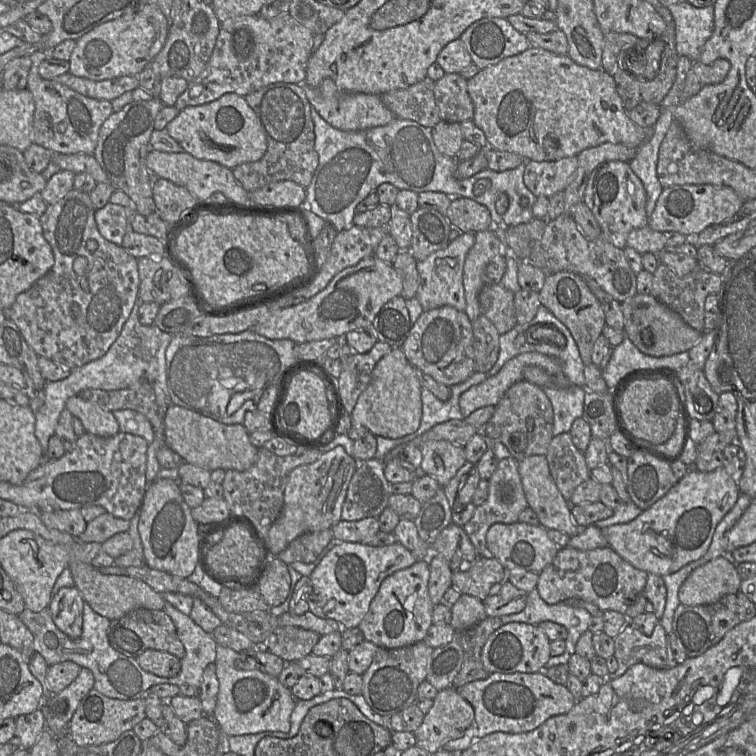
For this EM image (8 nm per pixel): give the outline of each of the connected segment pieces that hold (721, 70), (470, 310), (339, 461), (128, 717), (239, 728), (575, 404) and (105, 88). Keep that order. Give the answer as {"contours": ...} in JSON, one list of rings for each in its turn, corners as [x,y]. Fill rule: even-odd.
{"contours":[[[[717,59],[709,65],[695,61],[688,71],[681,102],[688,100],[700,92],[706,85],[719,84],[724,81],[730,69],[727,59]]],[[[488,229],[475,233],[475,243],[466,256],[463,269],[465,312],[471,321],[481,315],[478,295],[486,285],[486,267],[501,253],[502,243],[493,231]]],[[[342,446],[322,453],[311,464],[294,468],[284,489],[284,503],[277,519],[268,531],[267,545],[272,555],[282,552],[298,536],[331,529],[341,520],[342,506],[349,482],[357,468],[357,461]]],[[[157,684],[144,692],[143,697],[135,700],[119,700],[107,697],[92,689],[80,702],[68,726],[68,735],[78,746],[97,746],[118,739],[124,732],[133,728],[146,718],[145,698],[155,695],[169,701],[179,695],[180,687],[173,684]]],[[[217,645],[215,665],[219,691],[213,718],[223,736],[257,734],[264,731],[288,732],[290,716],[296,705],[291,689],[283,686],[277,677],[259,669],[236,669],[234,663],[237,657],[238,652]]],[[[569,385],[565,387],[542,387],[549,398],[553,413],[553,436],[569,433],[577,418],[582,417],[586,388]]],[[[68,72],[54,80],[86,97],[110,102],[125,92],[131,92],[139,87],[137,76],[122,76],[108,80],[93,81],[74,76]]]]}

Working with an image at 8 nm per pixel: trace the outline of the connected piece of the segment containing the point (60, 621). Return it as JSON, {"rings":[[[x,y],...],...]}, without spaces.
{"rings":[[[76,586],[61,588],[51,599],[49,611],[55,625],[67,636],[77,639],[82,634],[84,599]]]}

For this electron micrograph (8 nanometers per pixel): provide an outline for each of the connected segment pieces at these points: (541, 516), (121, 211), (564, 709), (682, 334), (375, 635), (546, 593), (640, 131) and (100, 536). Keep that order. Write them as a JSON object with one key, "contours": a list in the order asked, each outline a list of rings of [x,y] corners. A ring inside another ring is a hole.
{"contours":[[[[532,455],[518,461],[518,471],[529,507],[536,513],[540,525],[545,529],[558,530],[570,537],[577,535],[581,528],[574,522],[571,504],[558,490],[544,455]]],[[[108,202],[96,210],[95,221],[103,238],[115,245],[122,245],[124,235],[130,229],[130,214],[125,207]]],[[[544,672],[491,673],[487,678],[476,680],[456,688],[474,708],[474,721],[460,737],[446,742],[442,749],[453,753],[463,752],[474,742],[494,732],[523,733],[536,729],[552,716],[568,713],[575,705],[572,693],[565,685],[553,682]]],[[[636,294],[621,303],[624,315],[624,334],[642,353],[654,357],[688,352],[701,339],[702,332],[689,326],[679,314],[651,294]]],[[[417,560],[413,565],[386,577],[372,599],[368,612],[358,625],[364,639],[379,648],[396,649],[423,641],[432,623],[434,605],[428,592],[429,560]]],[[[569,546],[560,548],[554,560],[540,573],[536,589],[548,604],[557,604],[572,598],[594,603],[601,611],[614,610],[625,614],[636,596],[643,593],[648,573],[632,566],[611,547],[578,550]]],[[[543,48],[527,50],[481,69],[467,80],[474,105],[474,124],[483,131],[489,148],[513,152],[525,161],[555,161],[576,157],[588,148],[603,143],[619,143],[639,148],[646,141],[646,130],[629,117],[611,74],[577,64],[568,54],[558,55]]],[[[140,510],[137,511],[130,521],[105,513],[88,522],[84,533],[74,538],[85,543],[96,542],[102,544],[115,534],[128,532],[133,541],[134,552],[140,559],[143,559],[143,545],[138,532],[139,518]]]]}

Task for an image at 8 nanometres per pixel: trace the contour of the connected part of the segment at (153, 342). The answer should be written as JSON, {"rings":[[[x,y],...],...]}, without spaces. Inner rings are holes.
{"rings":[[[138,298],[120,335],[104,356],[72,369],[65,379],[46,383],[43,389],[45,391],[44,404],[35,414],[35,435],[45,453],[45,457],[48,451],[49,439],[55,434],[61,412],[65,409],[67,401],[71,397],[77,396],[81,391],[86,389],[122,390],[129,388],[140,379],[146,379],[153,387],[159,401],[164,401],[169,406],[172,404],[166,383],[165,355],[172,335],[162,331],[155,325],[144,326],[140,323],[138,310],[141,303]]]}

